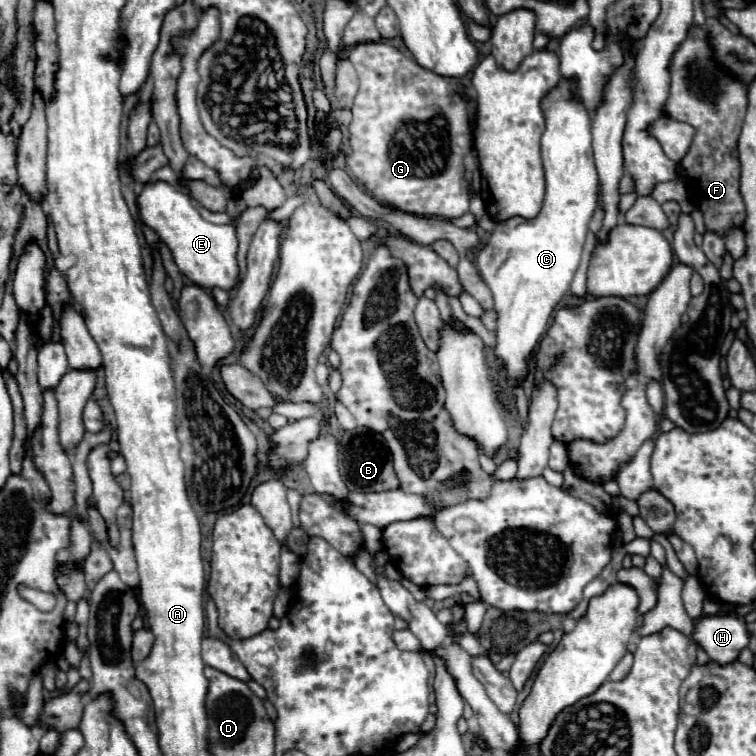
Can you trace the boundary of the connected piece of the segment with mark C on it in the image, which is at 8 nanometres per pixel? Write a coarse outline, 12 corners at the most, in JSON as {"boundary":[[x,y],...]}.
{"boundary":[[542,109],[546,199],[478,253],[508,387],[532,373],[598,207],[590,113]]}

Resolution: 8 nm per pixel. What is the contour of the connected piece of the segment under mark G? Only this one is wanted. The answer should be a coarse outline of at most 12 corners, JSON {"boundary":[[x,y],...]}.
{"boundary":[[360,43],[346,167],[378,203],[468,213],[452,85]]}

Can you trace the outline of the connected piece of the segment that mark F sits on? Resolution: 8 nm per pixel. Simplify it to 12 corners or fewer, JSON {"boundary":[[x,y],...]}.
{"boundary":[[706,31],[672,57],[666,115],[696,129],[680,177],[724,235],[744,221],[736,139],[746,87]]}

